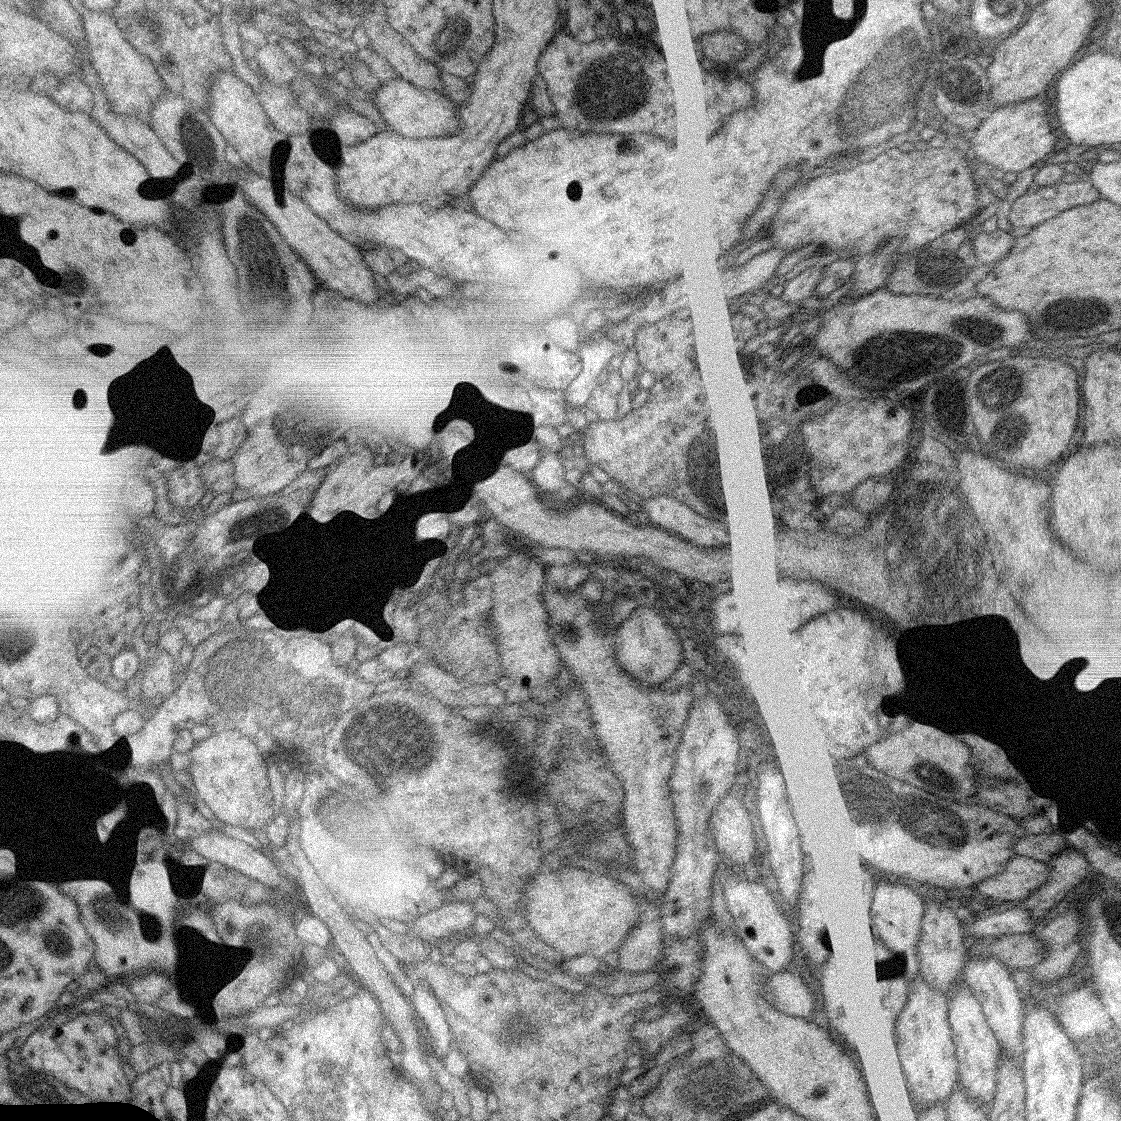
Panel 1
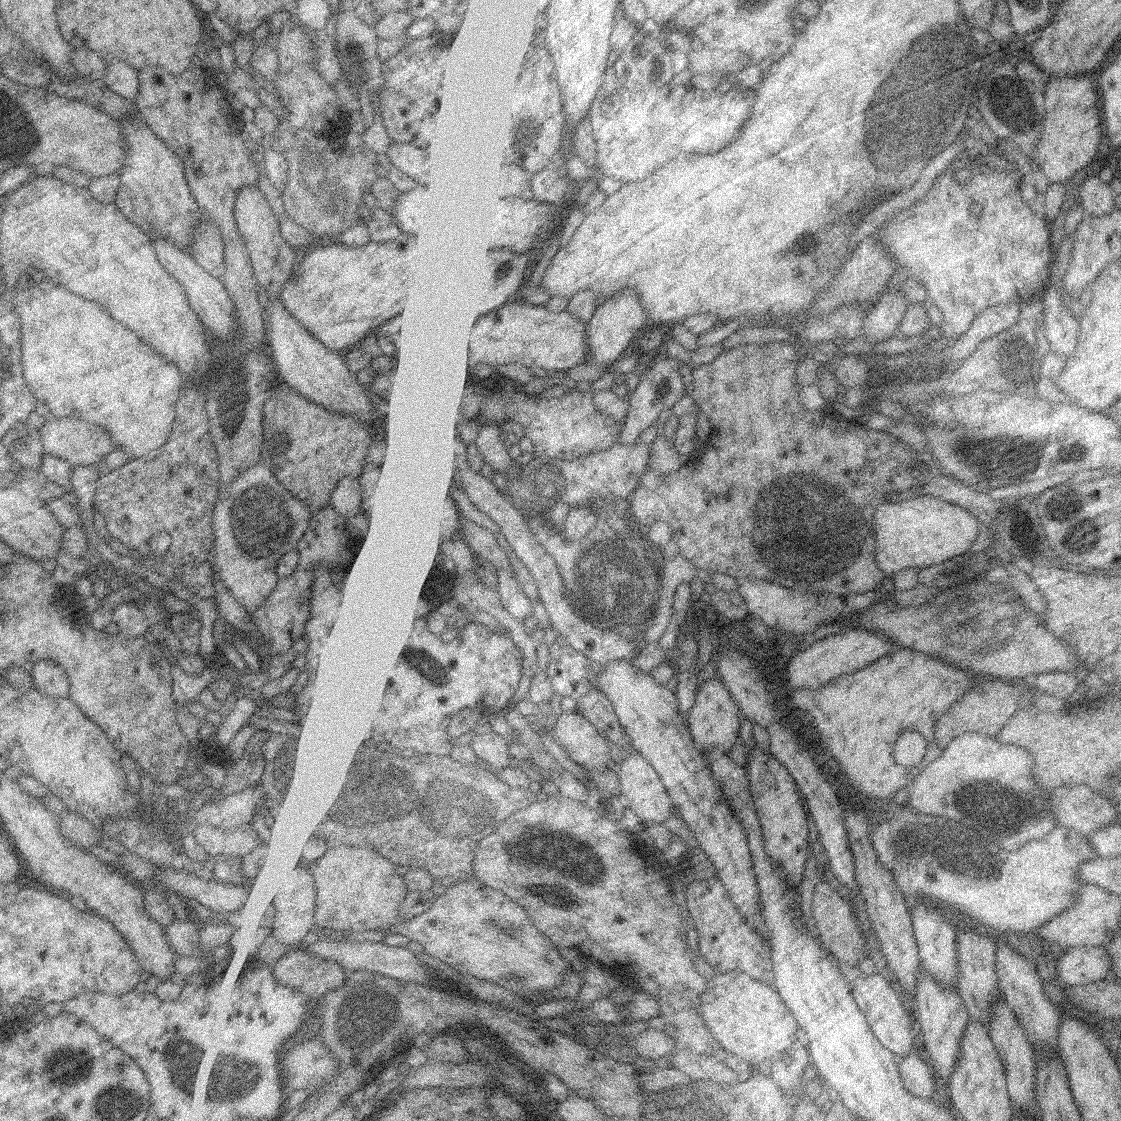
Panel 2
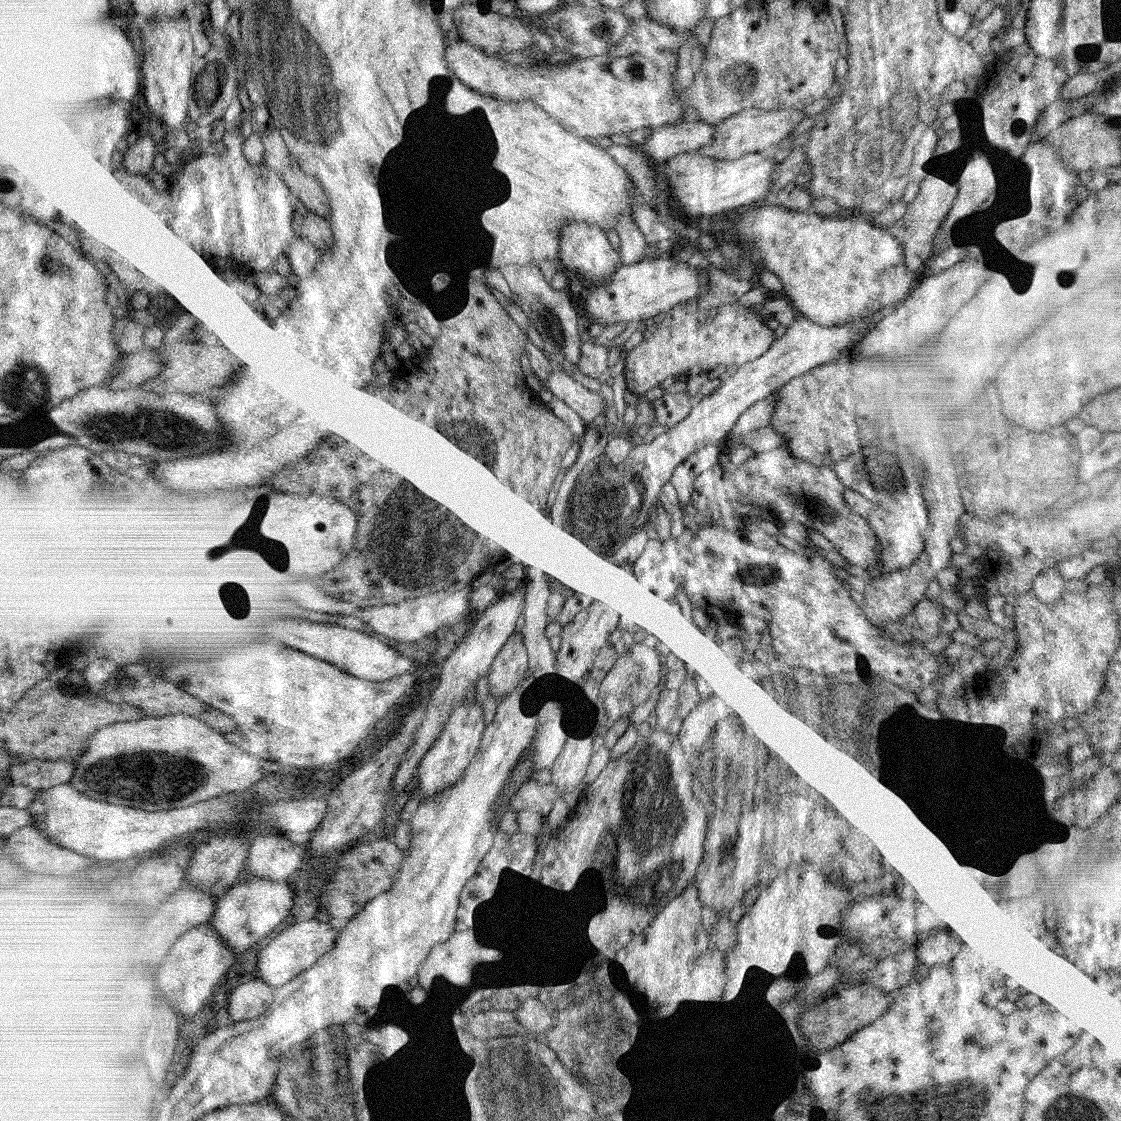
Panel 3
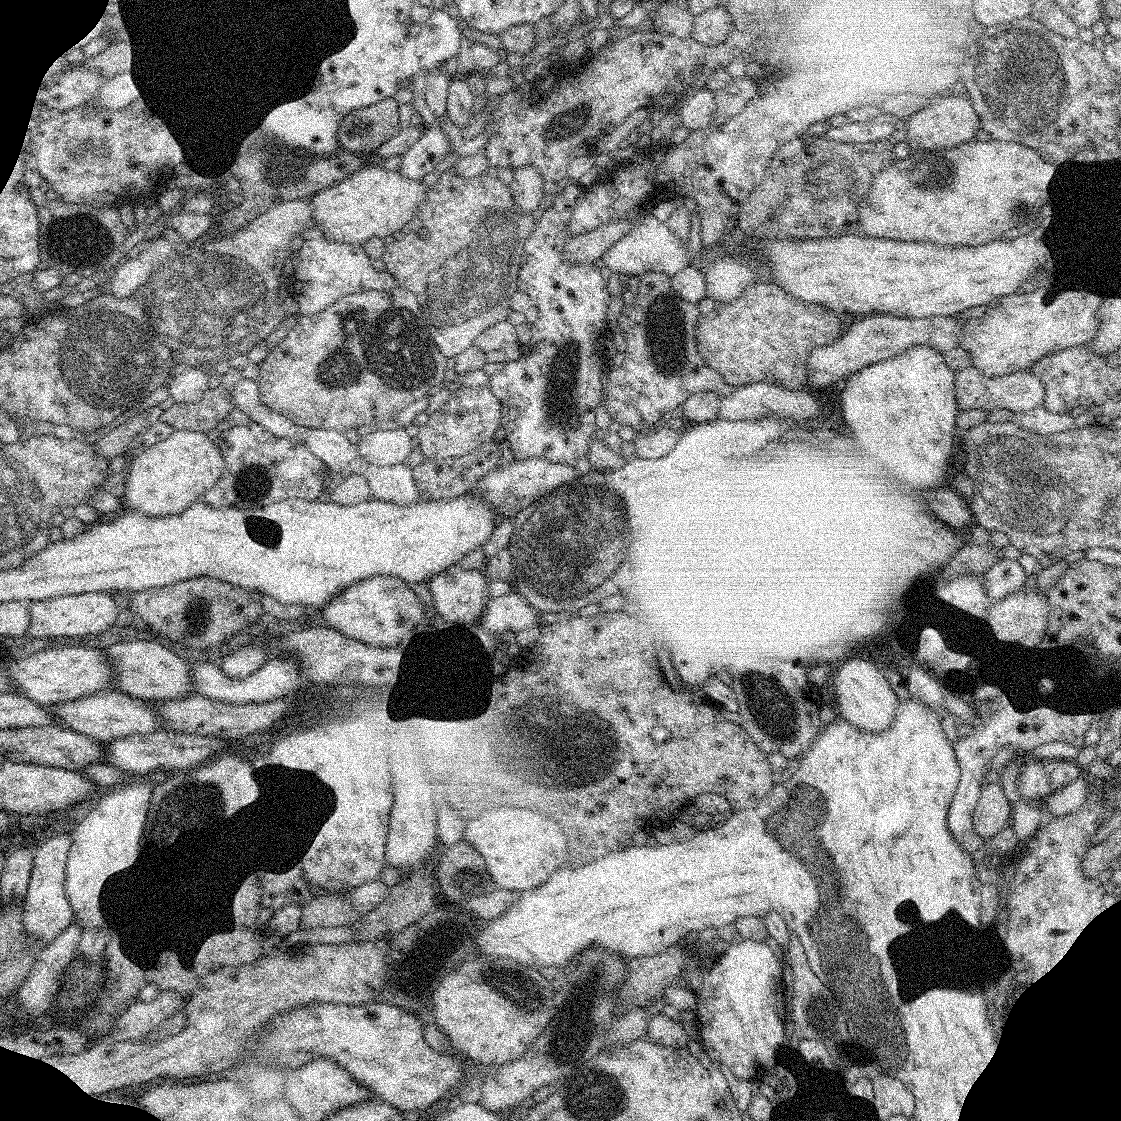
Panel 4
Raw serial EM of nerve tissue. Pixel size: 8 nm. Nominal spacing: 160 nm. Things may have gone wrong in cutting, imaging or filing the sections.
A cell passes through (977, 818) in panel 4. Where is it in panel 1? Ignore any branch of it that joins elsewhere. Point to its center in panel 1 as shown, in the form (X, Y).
(722, 47)

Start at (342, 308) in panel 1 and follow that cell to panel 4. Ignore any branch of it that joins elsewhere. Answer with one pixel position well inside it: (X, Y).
(765, 335)

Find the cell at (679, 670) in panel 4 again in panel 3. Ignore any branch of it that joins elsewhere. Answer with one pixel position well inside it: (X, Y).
(590, 406)

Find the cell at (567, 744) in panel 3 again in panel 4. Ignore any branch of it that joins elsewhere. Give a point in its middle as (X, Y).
(393, 448)

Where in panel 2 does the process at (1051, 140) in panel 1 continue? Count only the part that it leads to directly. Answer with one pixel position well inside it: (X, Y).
(1071, 123)

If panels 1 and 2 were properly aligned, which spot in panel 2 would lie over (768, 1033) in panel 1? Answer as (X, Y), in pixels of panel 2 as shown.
(887, 1107)

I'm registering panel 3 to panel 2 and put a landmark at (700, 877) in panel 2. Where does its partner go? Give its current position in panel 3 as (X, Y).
(525, 835)

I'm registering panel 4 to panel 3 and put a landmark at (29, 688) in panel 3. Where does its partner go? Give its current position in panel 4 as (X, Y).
(249, 963)

